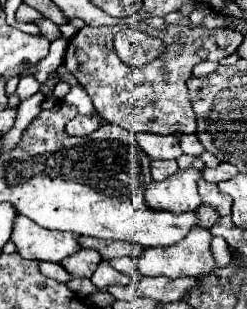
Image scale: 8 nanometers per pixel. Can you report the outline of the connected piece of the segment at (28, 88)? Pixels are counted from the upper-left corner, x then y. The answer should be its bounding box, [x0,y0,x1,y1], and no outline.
[16,75,40,99]

